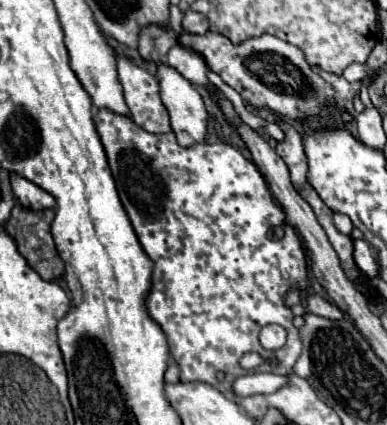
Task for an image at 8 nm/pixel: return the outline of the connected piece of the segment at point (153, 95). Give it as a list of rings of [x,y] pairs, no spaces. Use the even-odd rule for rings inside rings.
[[[118,58],[118,78],[124,88],[132,120],[152,134],[170,132],[170,116],[162,104],[158,80],[148,70],[132,64],[128,58]]]

